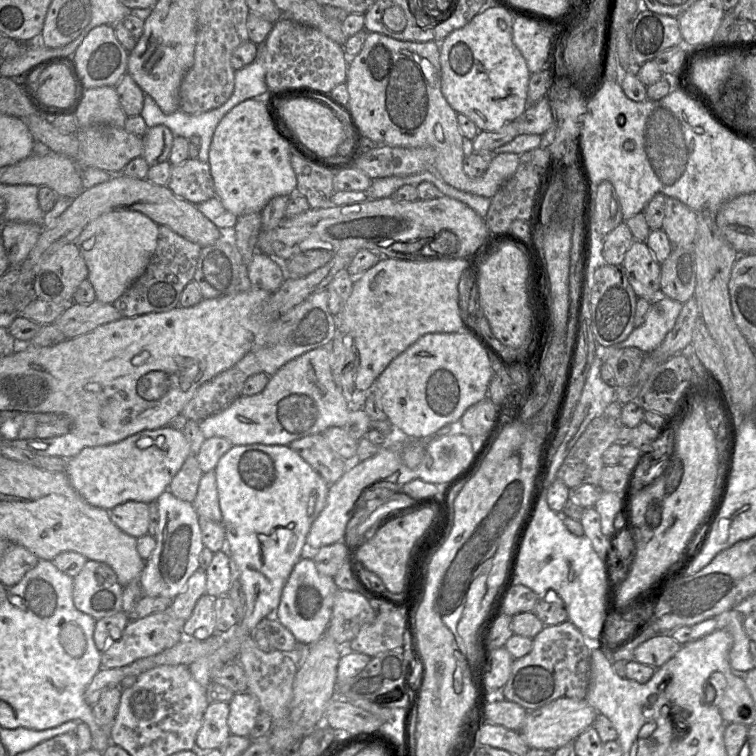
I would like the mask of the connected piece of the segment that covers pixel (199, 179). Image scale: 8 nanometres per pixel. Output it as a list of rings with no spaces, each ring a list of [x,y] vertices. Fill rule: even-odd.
[[[188,158],[171,167],[167,187],[174,195],[194,205],[216,197],[209,163]]]

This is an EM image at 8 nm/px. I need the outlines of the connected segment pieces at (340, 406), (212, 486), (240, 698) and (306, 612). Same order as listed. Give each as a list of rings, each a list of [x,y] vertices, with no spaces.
[[[330,343],[313,349],[292,359],[270,376],[269,382],[260,393],[252,396],[240,395],[222,411],[199,422],[199,429],[205,439],[223,437],[233,446],[237,445],[289,445],[305,436],[322,434],[330,427],[344,428],[352,406],[359,403],[351,399],[335,383],[331,372]]]
[[[214,471],[203,473],[199,482],[197,495],[192,502],[192,505],[199,518],[205,518],[213,522],[222,523]]]
[[[240,692],[235,693],[228,704],[230,734],[249,737],[261,711],[258,700],[250,692]]]
[[[313,553],[304,556],[293,567],[282,590],[276,619],[294,635],[299,644],[312,645],[326,633],[337,590],[333,577],[323,575],[317,570]]]

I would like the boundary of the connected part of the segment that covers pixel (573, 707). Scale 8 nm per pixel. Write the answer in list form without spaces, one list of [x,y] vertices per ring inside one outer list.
[[[560,697],[535,710],[527,710],[519,731],[529,748],[555,751],[573,742],[582,732],[594,725],[598,712],[586,699]]]

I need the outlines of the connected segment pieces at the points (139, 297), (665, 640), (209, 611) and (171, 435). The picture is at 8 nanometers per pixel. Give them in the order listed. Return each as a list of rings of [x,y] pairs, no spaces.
[[[159,225],[157,247],[145,272],[113,303],[122,317],[167,312],[179,306],[181,293],[193,281],[201,248],[168,226]]]
[[[658,634],[634,650],[634,660],[660,668],[680,650],[681,646],[670,634]]]
[[[208,594],[199,598],[191,616],[181,626],[184,637],[206,640],[216,633],[215,598]]]
[[[167,425],[140,431],[116,443],[86,447],[69,458],[65,473],[88,503],[111,510],[127,501],[157,500],[168,490],[171,480],[190,455],[190,444],[184,433]]]

